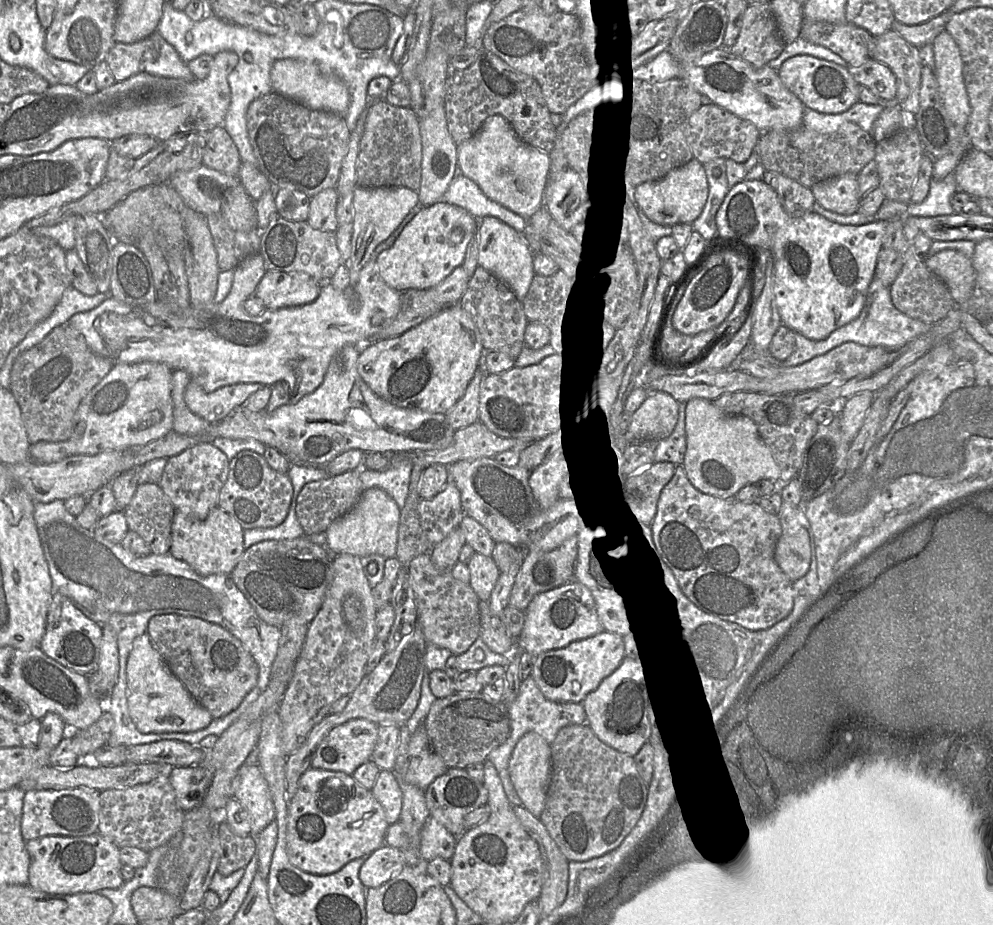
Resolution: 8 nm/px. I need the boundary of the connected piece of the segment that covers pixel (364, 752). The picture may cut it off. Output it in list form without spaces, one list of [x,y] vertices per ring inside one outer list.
[[[364,718],[349,720],[334,727],[319,745],[311,767],[352,775],[358,767],[371,760],[376,746],[379,725]]]

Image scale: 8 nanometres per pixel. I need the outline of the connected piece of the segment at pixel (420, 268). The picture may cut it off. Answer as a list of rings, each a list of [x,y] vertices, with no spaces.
[[[447,202],[423,207],[406,225],[394,244],[377,257],[376,264],[382,279],[398,292],[435,287],[464,262],[478,222],[464,208]]]

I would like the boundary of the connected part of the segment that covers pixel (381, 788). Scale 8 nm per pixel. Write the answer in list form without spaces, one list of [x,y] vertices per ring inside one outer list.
[[[381,770],[371,792],[383,807],[388,823],[397,823],[403,807],[403,793],[394,771]]]

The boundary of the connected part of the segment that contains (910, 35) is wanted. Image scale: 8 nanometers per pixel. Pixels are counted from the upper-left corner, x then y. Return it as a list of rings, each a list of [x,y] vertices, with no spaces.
[[[944,11],[937,17],[917,25],[905,25],[895,19],[892,23],[892,29],[907,42],[921,48],[926,44],[932,45],[936,36],[945,30],[946,24],[953,14],[955,13]]]

